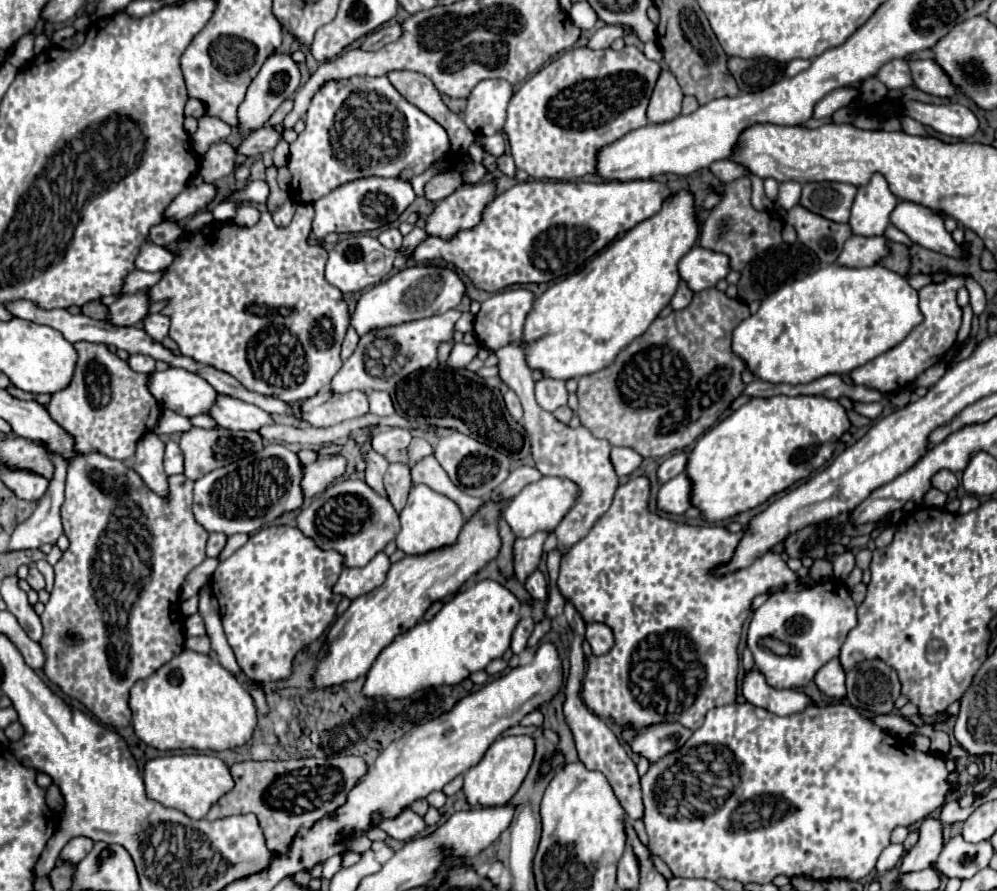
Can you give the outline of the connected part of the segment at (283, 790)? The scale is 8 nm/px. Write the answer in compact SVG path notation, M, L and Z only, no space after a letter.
M328 756L328 758L302 758L302 760L246 760L230 766L234 788L224 794L212 810L208 820L226 818L234 814L256 814L264 830L270 850L288 852L292 838L302 828L312 828L320 818L334 812L346 802L348 790L368 774L364 758L356 756Z

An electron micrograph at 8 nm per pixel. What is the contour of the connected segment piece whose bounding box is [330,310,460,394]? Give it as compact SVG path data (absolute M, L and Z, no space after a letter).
M448 310L440 316L430 316L414 322L404 322L400 326L390 326L382 330L372 330L360 338L354 354L342 364L338 374L330 382L330 390L344 394L350 390L392 390L408 374L428 368L436 360L438 344L450 340L454 334L454 322L460 318L458 310Z

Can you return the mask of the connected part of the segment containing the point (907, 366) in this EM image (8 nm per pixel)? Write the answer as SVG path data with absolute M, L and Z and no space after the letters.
M948 276L942 284L928 284L924 286L920 294L920 310L924 314L922 324L918 324L898 346L892 350L880 354L878 358L866 362L864 366L858 366L850 372L850 378L854 384L868 386L878 392L894 392L904 386L910 386L918 374L922 374L926 368L934 366L944 358L944 354L954 346L956 334L962 324L962 308L956 304L956 292L964 286L962 276Z

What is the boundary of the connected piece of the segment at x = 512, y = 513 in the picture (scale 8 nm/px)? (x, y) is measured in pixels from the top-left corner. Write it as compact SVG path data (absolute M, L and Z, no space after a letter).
M544 476L538 482L528 484L518 496L514 496L508 502L508 506L504 510L504 520L508 522L514 536L518 536L518 538L528 538L536 532L552 532L560 524L564 514L568 514L572 510L578 496L580 496L580 486L576 486L572 480Z

